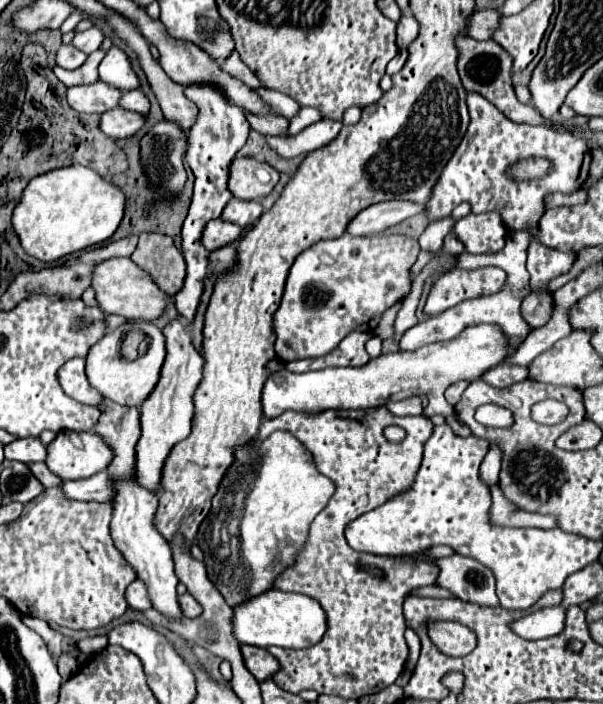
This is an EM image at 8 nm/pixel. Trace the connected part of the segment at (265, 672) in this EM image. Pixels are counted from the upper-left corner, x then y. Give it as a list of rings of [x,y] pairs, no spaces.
[[[240,646],[244,664],[248,666],[248,670],[252,672],[252,676],[262,682],[266,678],[270,678],[270,674],[274,674],[274,670],[278,670],[278,660],[266,650],[266,648],[258,648],[258,646]]]

